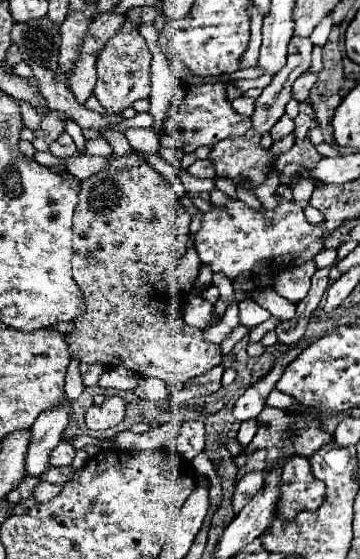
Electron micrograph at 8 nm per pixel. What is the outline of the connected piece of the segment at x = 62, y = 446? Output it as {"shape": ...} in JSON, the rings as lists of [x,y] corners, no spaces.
{"shape":[[[61,440],[49,454],[49,466],[53,468],[61,468],[61,466],[69,466],[75,458],[75,448],[71,446],[71,442]]]}

